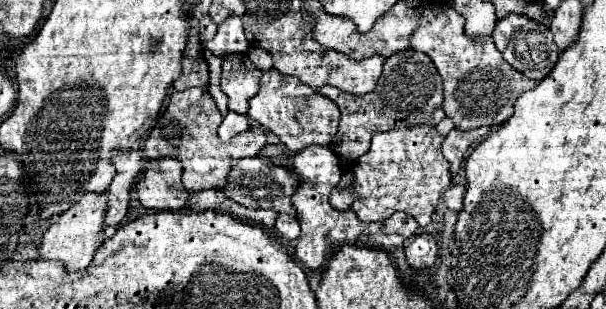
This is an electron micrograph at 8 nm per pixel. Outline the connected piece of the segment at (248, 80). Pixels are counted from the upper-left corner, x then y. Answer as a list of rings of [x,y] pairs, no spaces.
[[[232,54],[222,66],[222,90],[228,96],[228,108],[238,114],[248,112],[248,100],[260,90],[262,72],[256,68],[246,68],[236,72],[236,54]]]

